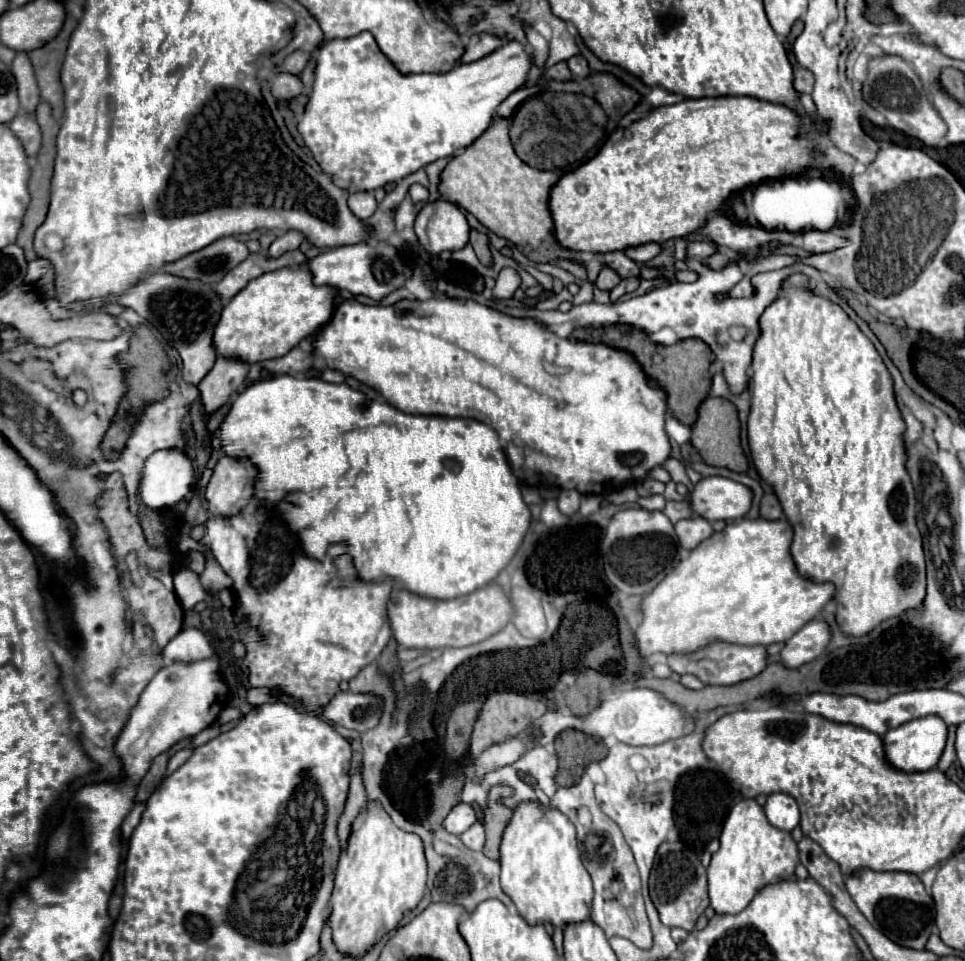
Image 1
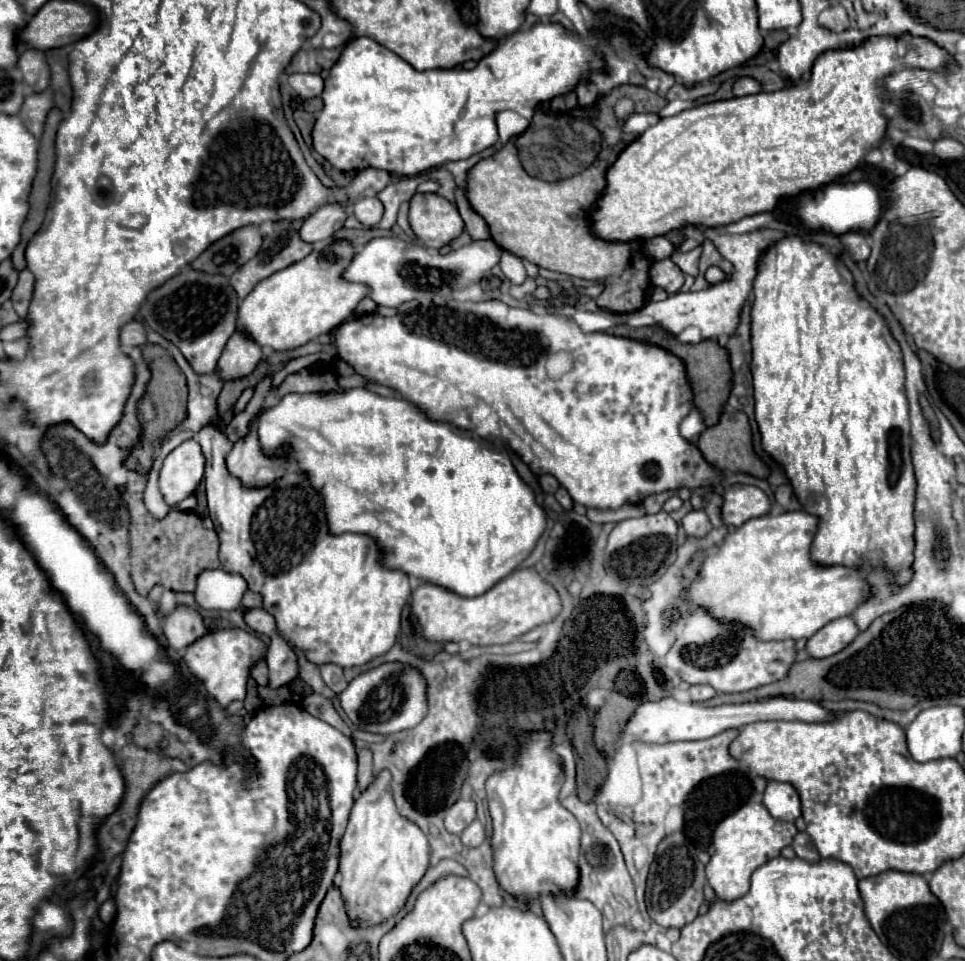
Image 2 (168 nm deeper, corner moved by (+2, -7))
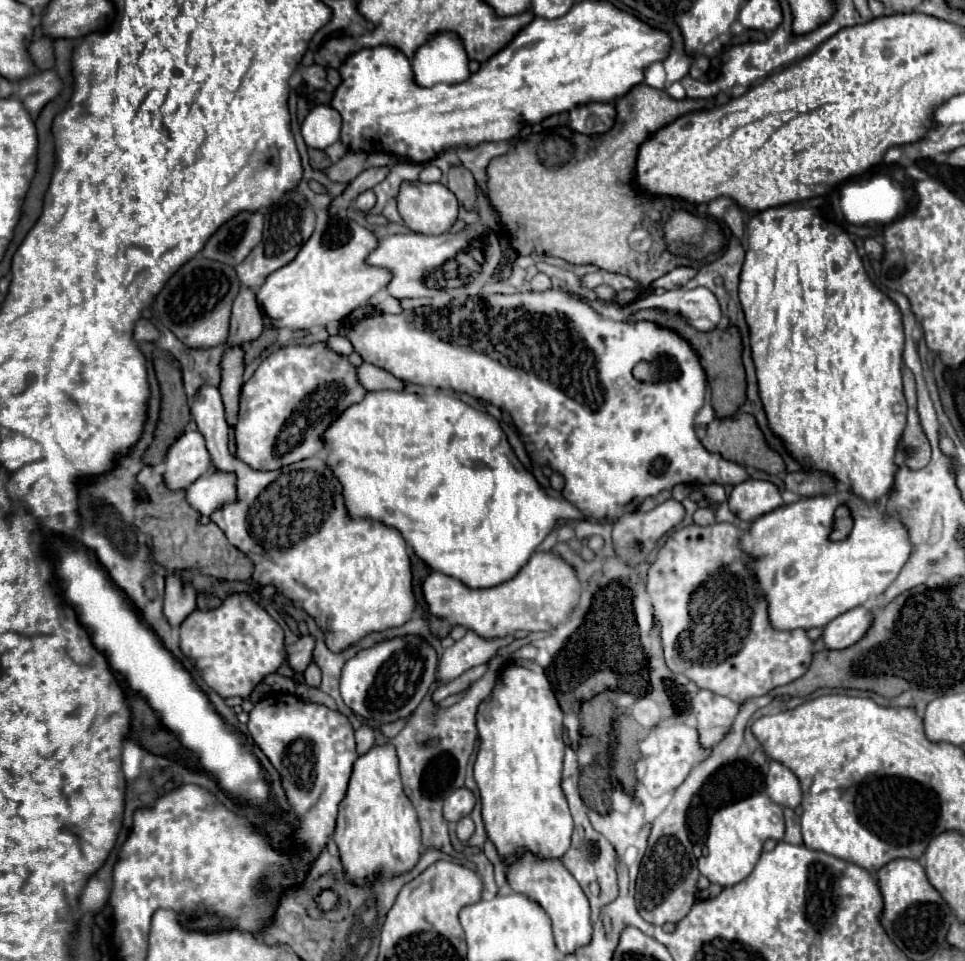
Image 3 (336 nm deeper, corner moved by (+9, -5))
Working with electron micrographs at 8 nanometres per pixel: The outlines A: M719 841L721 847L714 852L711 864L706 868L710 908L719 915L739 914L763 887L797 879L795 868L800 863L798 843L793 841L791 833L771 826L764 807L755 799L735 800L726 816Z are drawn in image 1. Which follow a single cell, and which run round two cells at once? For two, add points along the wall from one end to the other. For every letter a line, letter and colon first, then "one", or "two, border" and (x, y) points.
A: one

